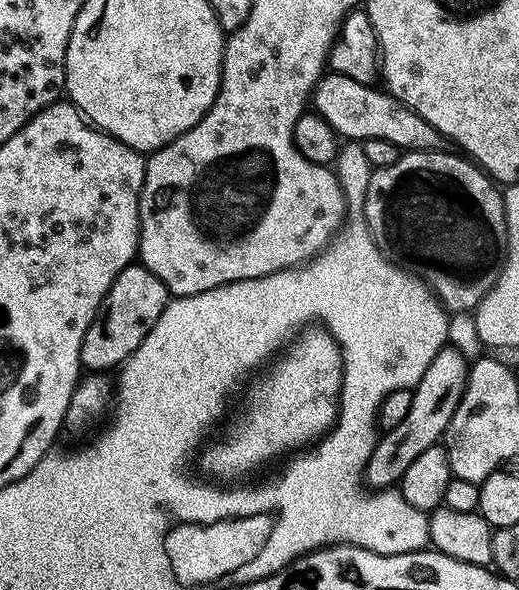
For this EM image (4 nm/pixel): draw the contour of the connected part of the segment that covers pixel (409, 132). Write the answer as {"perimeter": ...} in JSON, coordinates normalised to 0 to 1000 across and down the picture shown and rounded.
{"perimeter":[[[622,124],[620,134],[605,147],[601,161],[603,192],[615,193],[651,227],[653,236],[676,234],[682,244],[705,239],[748,237],[769,256],[859,254],[863,237],[817,197],[786,183],[769,166],[759,166],[742,151],[715,142],[703,146],[661,125]]]}

